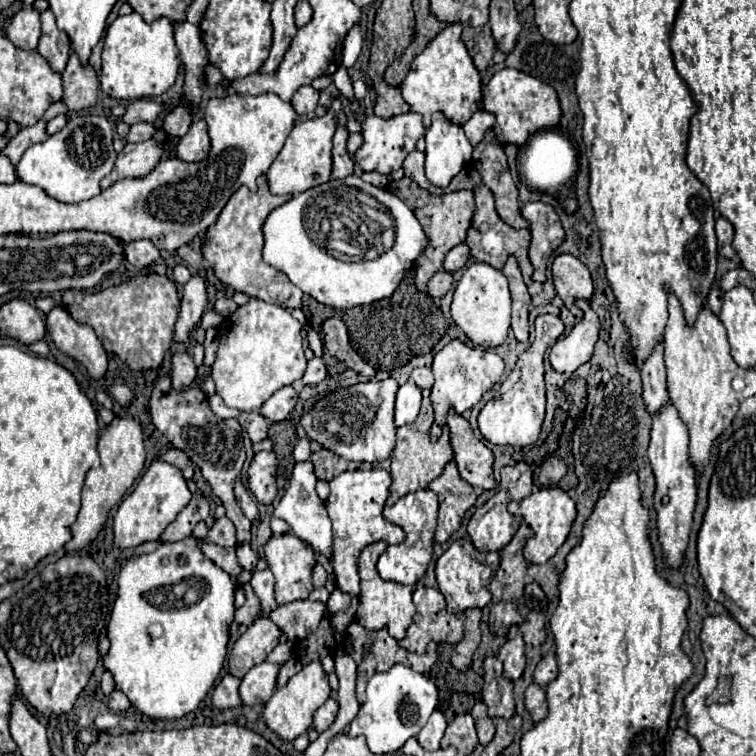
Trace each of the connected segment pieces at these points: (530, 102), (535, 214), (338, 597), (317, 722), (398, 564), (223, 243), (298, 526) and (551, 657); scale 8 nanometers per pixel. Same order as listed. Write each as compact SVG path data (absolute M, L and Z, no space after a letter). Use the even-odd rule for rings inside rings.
M503 68L489 80L489 84L483 90L481 108L495 116L493 132L503 146L505 144L523 146L525 140L533 132L545 130L545 128L555 128L561 118L561 108L559 108L555 90L549 84L539 82L533 76L519 72L519 70L511 70L511 68Z
M529 202L521 208L521 216L531 224L531 246L529 260L533 264L533 280L545 282L547 262L553 254L553 240L557 246L565 240L565 232L557 212L543 202Z
M335 588L335 592L329 596L329 600L327 600L327 608L329 608L329 614L333 616L335 612L339 612L339 610L345 610L349 606L349 596L345 596L339 588Z
M329 698L321 708L317 708L315 716L313 716L313 726L315 730L321 734L325 732L337 718L337 712L339 712L339 704L335 698Z
M421 490L421 492L413 492L403 496L397 504L387 506L383 510L385 520L401 526L407 534L405 542L401 542L395 548L387 548L379 562L377 562L377 572L383 580L395 580L399 584L417 584L423 576L425 570L431 562L431 554L433 554L433 532L437 526L437 494L433 490Z
M265 176L257 180L257 192L253 194L249 188L239 188L219 214L217 222L205 232L203 244L201 244L201 254L205 260L213 262L213 272L215 276L227 284L233 286L237 292L243 292L247 296L257 296L265 302L279 304L283 308L301 308L301 296L303 292L287 280L283 272L277 272L269 264L263 262L261 258L261 248L263 248L263 234L261 226L269 212L283 202L287 202L291 196L275 196L267 188Z
M309 462L295 464L293 474L289 478L289 488L287 488L285 496L281 498L281 502L277 504L277 508L273 510L273 516L285 520L293 528L295 536L305 540L313 548L317 548L323 556L331 558L331 520L327 518L323 500L315 492L315 482L317 482L317 478L315 478L313 466Z
M545 654L545 656L539 660L533 678L535 678L535 682L541 684L541 686L547 686L551 680L557 678L557 660L555 660L555 654Z

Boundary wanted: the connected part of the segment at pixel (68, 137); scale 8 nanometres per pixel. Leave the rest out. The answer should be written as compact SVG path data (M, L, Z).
M73 116L67 126L49 136L43 144L29 148L17 164L17 178L25 184L43 188L51 198L67 204L79 204L101 192L99 182L105 178L115 162L111 124L103 116Z

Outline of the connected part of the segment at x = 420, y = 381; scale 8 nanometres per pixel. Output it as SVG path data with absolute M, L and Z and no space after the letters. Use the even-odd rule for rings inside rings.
M423 366L423 368L415 368L415 370L411 372L411 380L413 380L421 390L433 386L433 374L431 374L431 370L425 368L425 366Z

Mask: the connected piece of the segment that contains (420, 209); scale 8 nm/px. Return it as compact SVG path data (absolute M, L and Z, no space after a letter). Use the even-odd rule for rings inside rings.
M403 178L401 182L397 182L397 188L393 190L417 216L417 220L421 222L421 226L425 228L427 236L429 236L429 248L423 252L423 256L419 256L419 260L415 262L415 286L423 292L427 288L429 278L439 272L443 268L443 258L445 254L455 248L457 244L461 244L465 240L465 232L471 224L471 214L473 214L473 192L467 190L459 190L459 192L451 192L445 196L429 196L429 192L421 190L413 180ZM421 216L445 216L443 220L431 220L431 218L421 218Z

